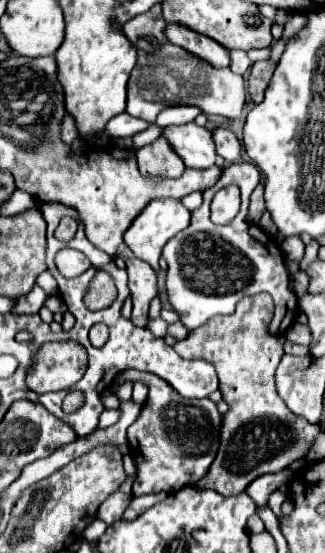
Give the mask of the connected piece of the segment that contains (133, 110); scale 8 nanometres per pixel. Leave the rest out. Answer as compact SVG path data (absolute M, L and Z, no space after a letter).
M165 44L149 56L139 50L139 60L127 86L127 112L145 122L155 122L161 110L179 104L199 106L205 114L219 114L235 120L241 116L245 104L243 76L233 74L229 68L217 70L175 44Z

